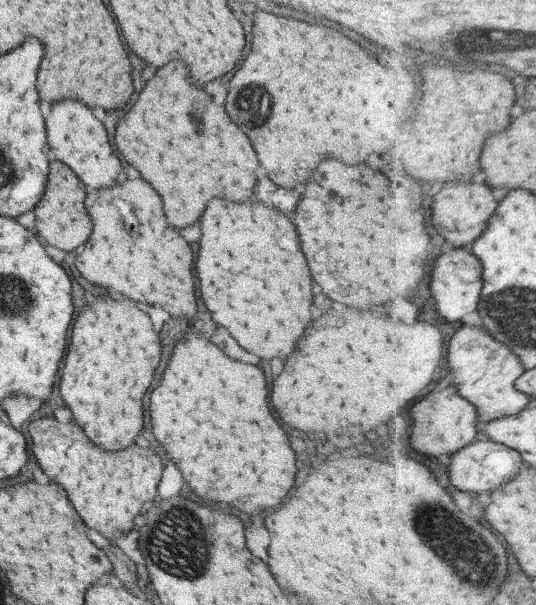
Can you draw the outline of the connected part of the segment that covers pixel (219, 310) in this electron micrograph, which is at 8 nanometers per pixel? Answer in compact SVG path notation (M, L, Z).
M212 199L200 221L202 239L198 247L196 273L200 279L200 291L212 319L226 327L228 333L248 351L266 359L286 359L304 327L312 321L312 279L308 263L300 249L298 233L290 219L262 203L230 203L224 199Z

